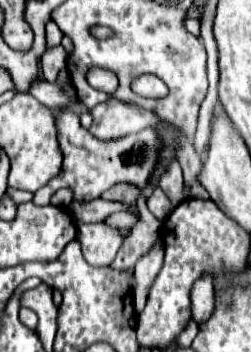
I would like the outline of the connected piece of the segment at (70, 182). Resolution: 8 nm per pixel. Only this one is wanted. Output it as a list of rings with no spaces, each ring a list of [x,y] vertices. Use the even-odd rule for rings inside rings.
[[[71,108],[55,110],[55,122],[57,122],[57,140],[59,148],[63,152],[63,168],[57,178],[53,178],[45,188],[35,192],[33,202],[37,206],[49,204],[51,194],[55,194],[59,188],[71,188],[73,190],[73,202],[91,202],[95,198],[101,198],[105,190],[109,190],[117,182],[131,182],[135,186],[145,186],[149,174],[153,172],[157,150],[159,150],[159,138],[157,130],[149,128],[139,134],[129,134],[119,140],[101,142],[89,130],[81,128],[79,116]]]

